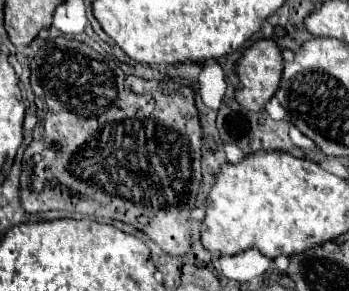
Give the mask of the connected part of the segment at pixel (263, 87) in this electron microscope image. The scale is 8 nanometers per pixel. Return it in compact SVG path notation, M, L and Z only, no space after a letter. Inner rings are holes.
M260 39L246 49L236 65L240 85L236 101L250 111L262 111L280 87L284 69L282 51L274 41Z

